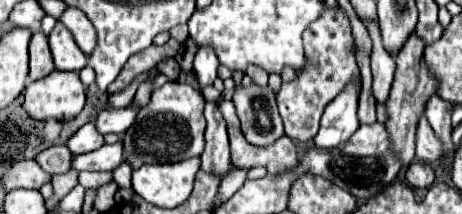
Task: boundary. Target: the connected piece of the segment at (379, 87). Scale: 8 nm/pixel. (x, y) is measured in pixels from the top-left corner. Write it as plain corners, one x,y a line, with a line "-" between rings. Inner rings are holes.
363,20
363,24
370,32
372,42
374,42
374,48
370,54
370,58
372,58
373,95
378,102
386,102
393,82
396,64
394,64
394,58
390,58
390,54
382,46
378,25
372,20

